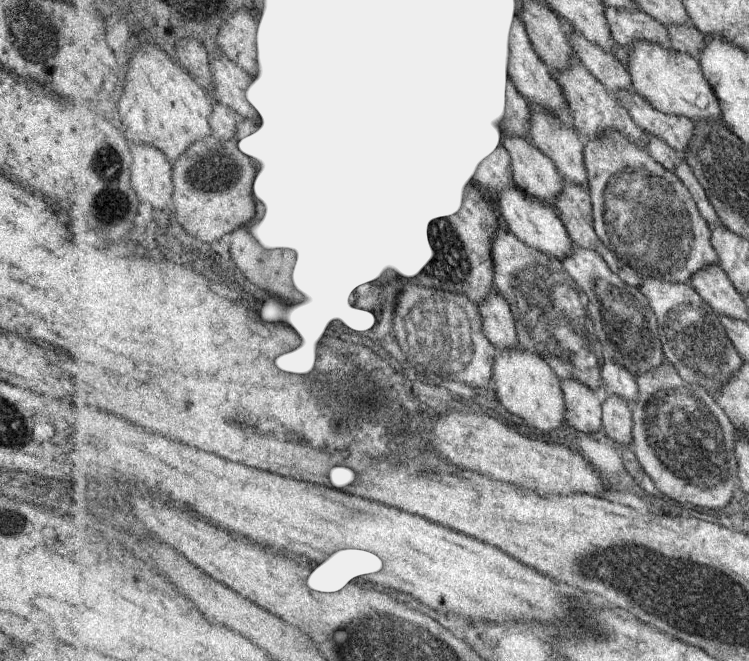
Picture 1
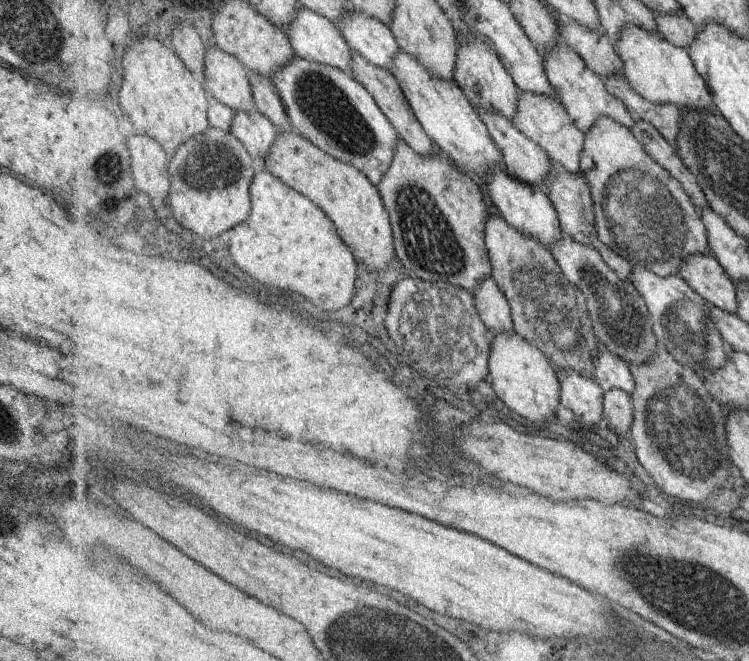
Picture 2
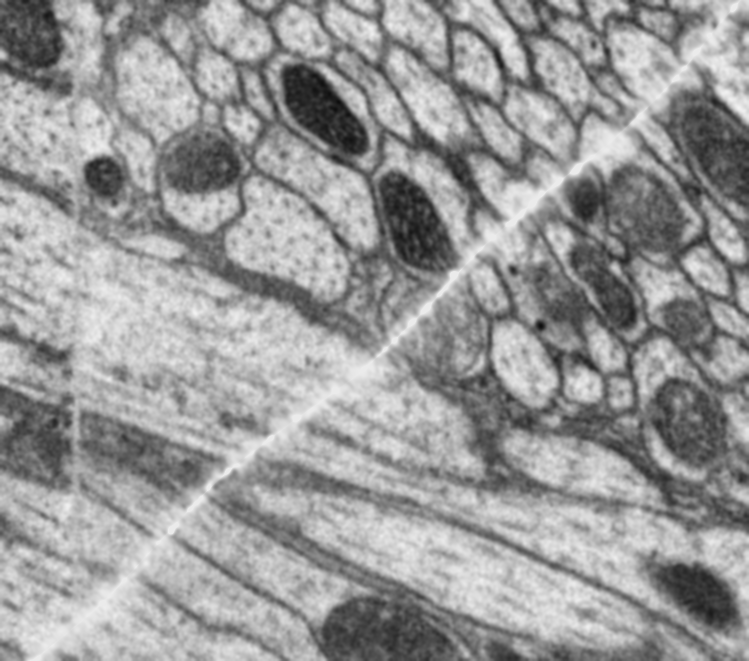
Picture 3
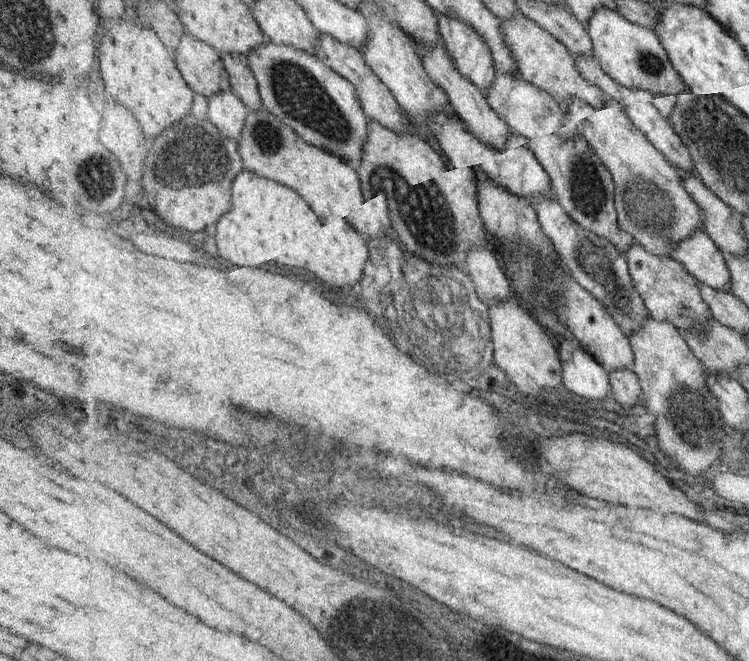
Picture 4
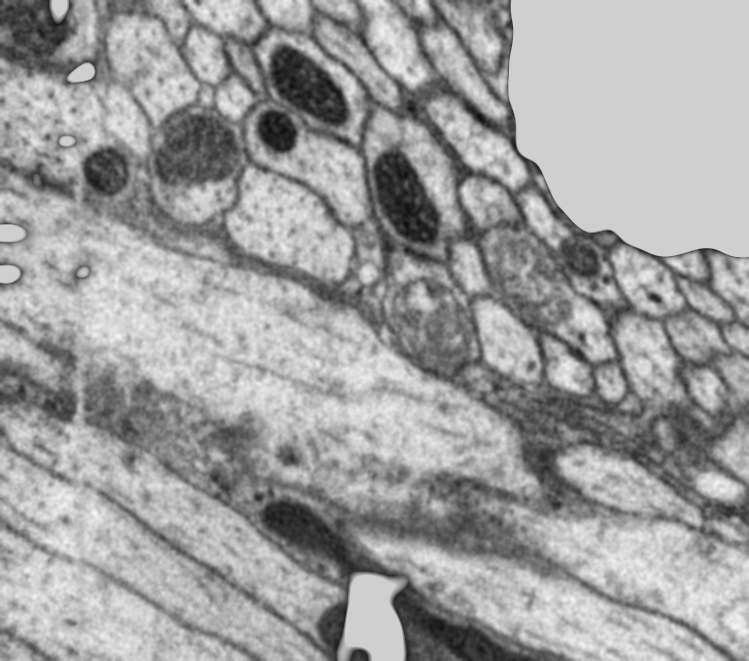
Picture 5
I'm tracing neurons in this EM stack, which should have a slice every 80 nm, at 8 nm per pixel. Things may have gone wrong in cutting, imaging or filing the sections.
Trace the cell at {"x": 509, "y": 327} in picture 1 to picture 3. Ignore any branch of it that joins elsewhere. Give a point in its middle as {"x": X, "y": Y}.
{"x": 494, "y": 296}

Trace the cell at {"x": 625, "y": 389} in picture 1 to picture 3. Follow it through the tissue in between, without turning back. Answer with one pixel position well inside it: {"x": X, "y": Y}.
{"x": 607, "y": 352}

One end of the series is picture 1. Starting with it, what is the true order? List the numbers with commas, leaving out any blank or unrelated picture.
1, 2, 3, 4, 5

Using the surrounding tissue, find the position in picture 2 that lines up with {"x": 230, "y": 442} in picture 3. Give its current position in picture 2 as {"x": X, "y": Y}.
{"x": 233, "y": 437}

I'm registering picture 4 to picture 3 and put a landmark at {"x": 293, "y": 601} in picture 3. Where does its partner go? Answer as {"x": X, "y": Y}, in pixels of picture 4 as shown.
{"x": 300, "y": 601}

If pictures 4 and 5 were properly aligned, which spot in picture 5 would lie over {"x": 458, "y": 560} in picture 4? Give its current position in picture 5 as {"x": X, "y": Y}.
{"x": 447, "y": 564}

